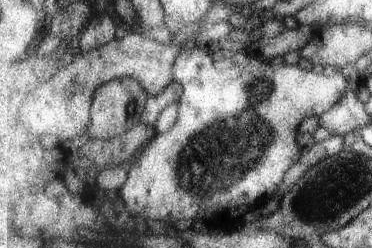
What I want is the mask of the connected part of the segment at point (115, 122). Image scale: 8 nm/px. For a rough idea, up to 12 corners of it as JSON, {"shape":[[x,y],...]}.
{"shape":[[136,77],[96,93],[90,133],[104,141],[143,123],[149,91]]}

